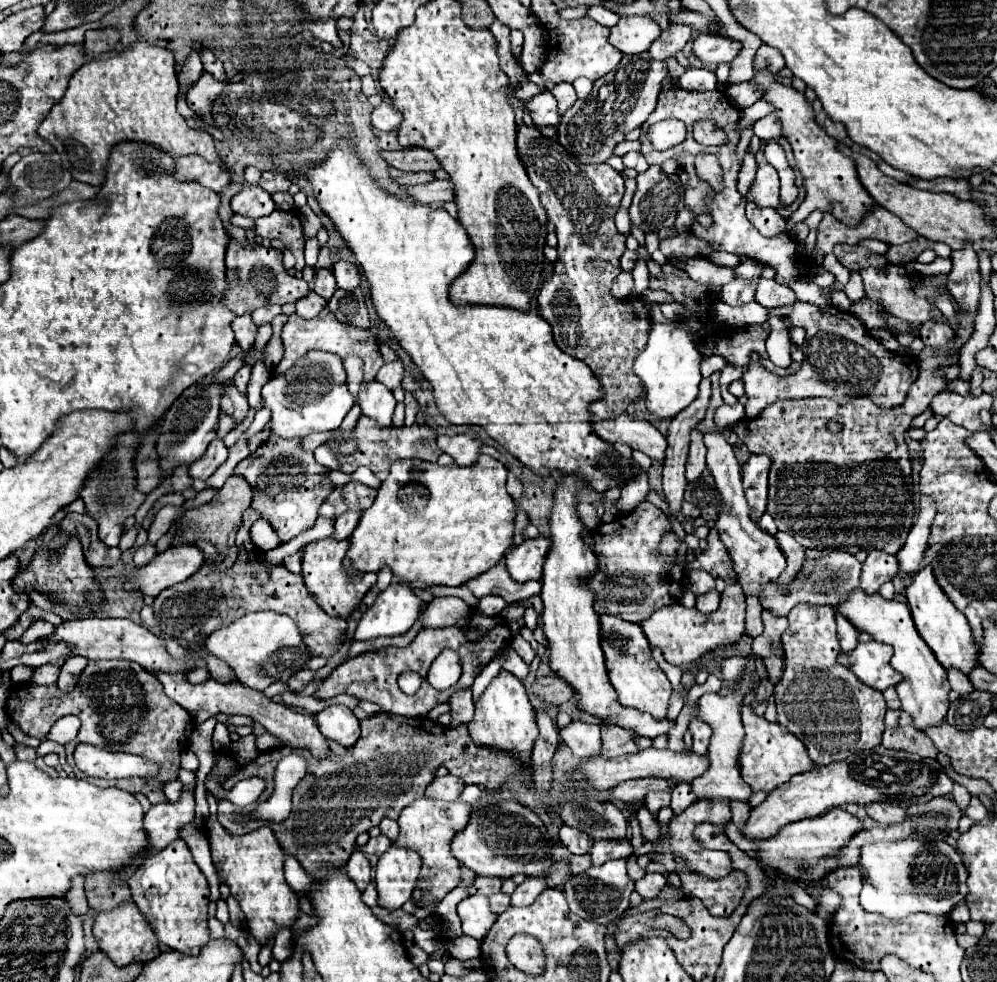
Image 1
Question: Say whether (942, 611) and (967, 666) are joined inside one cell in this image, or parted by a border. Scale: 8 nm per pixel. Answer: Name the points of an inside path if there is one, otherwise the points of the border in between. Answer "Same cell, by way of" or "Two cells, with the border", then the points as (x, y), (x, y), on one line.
Same cell, by way of (947, 629)

